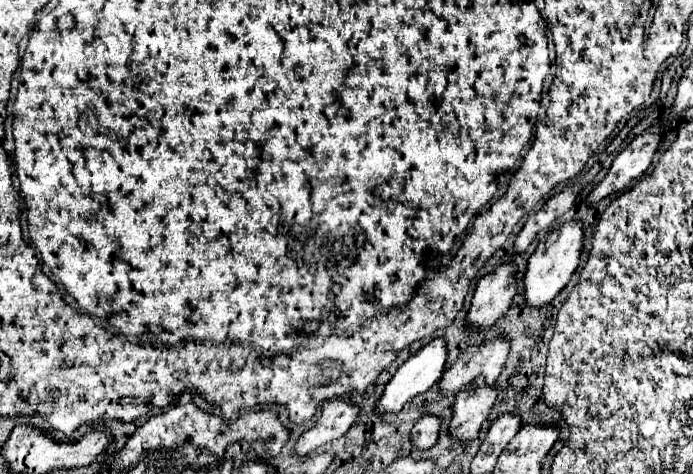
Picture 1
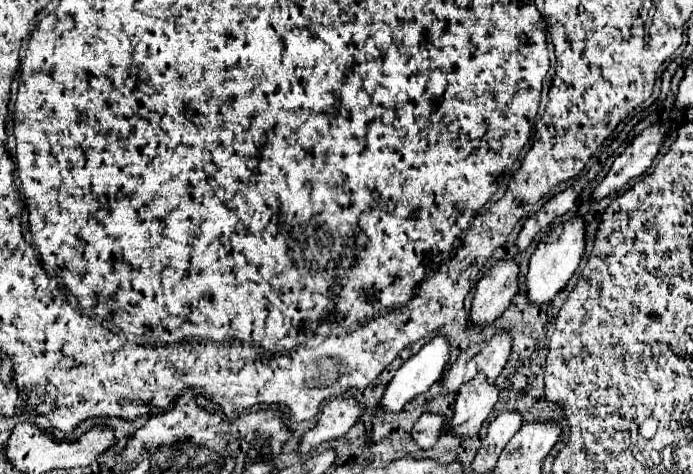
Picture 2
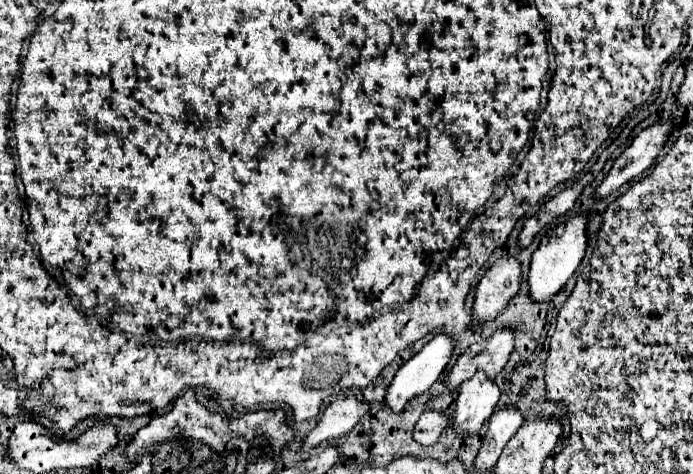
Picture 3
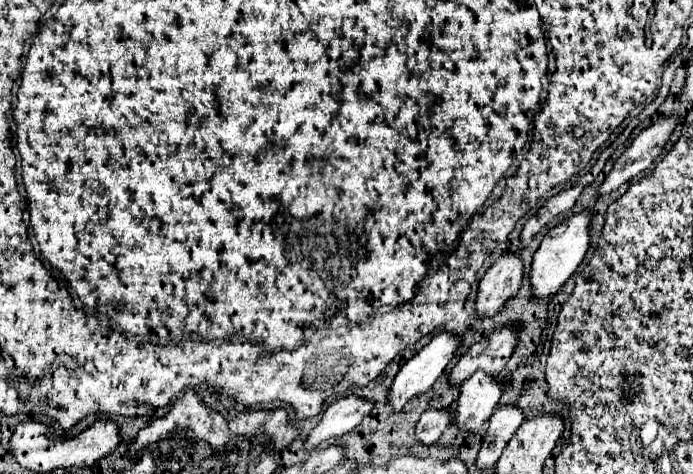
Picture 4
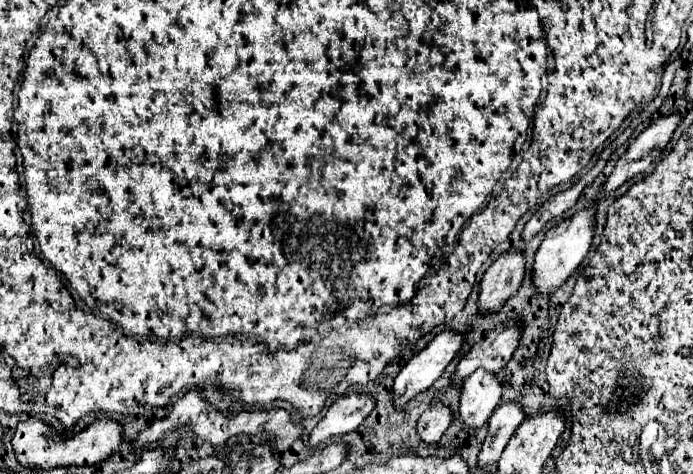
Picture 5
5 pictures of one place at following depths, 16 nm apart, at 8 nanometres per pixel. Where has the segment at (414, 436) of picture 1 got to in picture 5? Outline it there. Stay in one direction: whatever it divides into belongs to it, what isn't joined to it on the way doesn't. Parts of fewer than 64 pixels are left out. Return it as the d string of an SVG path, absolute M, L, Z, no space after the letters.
M432 406L420 416L416 434L424 444L436 444L440 440L440 436L444 434L444 430L450 426L450 422L452 422L450 408Z

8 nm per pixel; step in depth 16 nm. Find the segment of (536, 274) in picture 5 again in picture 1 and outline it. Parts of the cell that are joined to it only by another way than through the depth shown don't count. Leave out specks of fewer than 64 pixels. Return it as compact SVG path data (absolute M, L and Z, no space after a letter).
M566 222L558 230L548 232L546 238L542 238L532 252L528 260L528 268L524 274L524 298L530 308L540 308L544 304L550 304L558 292L564 290L570 276L578 268L578 258L582 250L582 224L580 222Z

